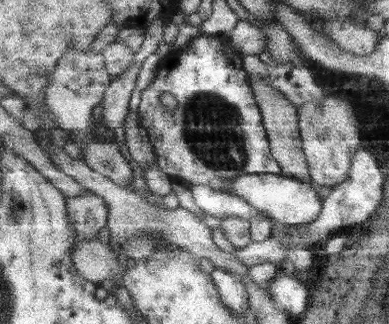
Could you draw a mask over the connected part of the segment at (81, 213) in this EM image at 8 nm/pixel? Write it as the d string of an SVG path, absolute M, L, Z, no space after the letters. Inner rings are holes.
M94 192L67 198L69 218L84 240L94 240L109 222L109 206Z

